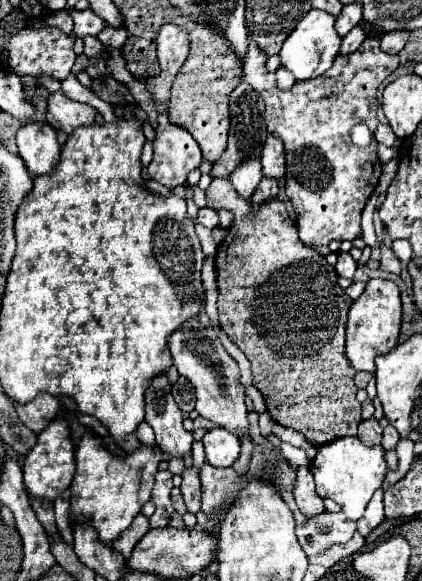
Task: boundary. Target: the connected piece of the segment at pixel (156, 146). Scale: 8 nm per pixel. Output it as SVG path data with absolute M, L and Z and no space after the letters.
M157 112L157 128L153 140L153 160L149 164L149 178L167 188L185 186L187 174L201 164L201 150L193 136L167 120L167 114Z

